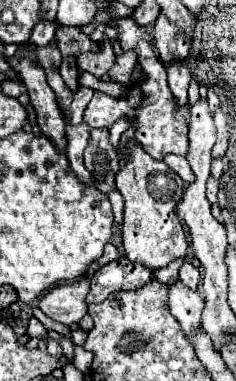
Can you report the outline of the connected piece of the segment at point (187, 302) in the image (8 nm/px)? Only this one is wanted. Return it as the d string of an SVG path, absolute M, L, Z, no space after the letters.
M175 282L169 286L169 308L175 320L181 324L185 338L191 338L191 332L201 326L201 312L205 308L205 300L199 292L189 290L185 284Z

